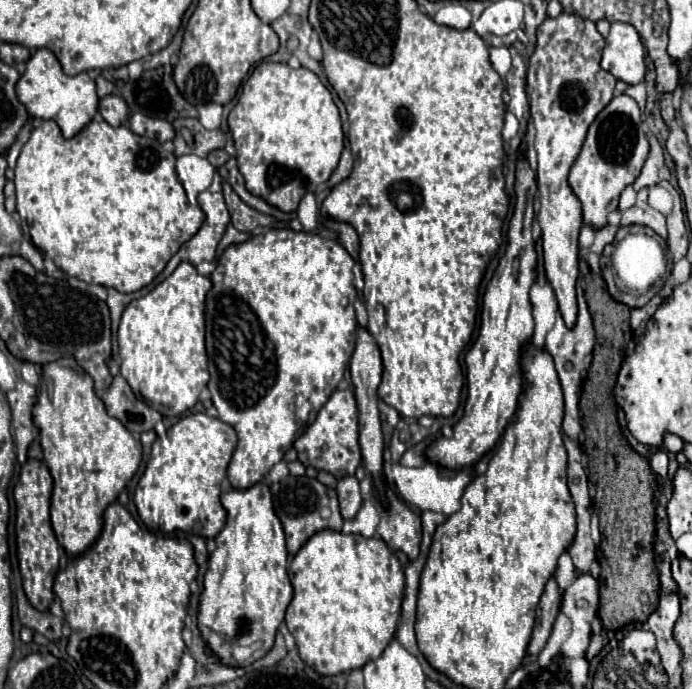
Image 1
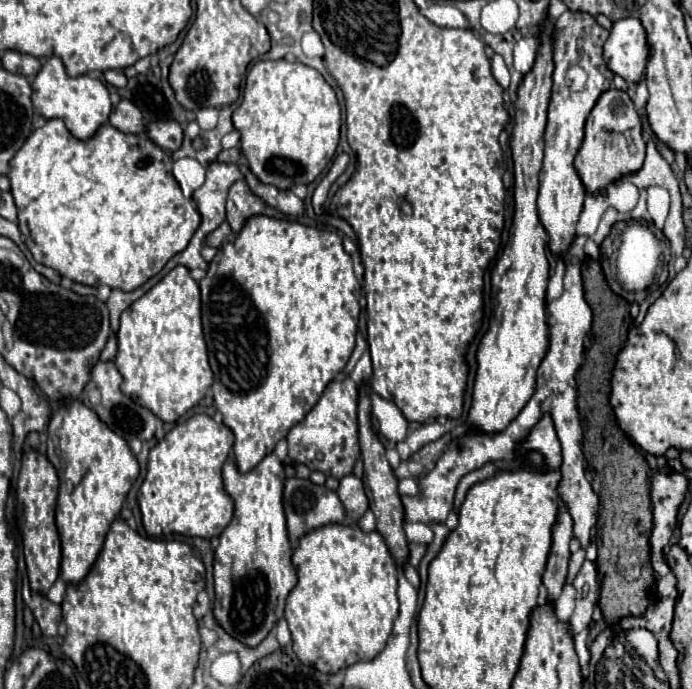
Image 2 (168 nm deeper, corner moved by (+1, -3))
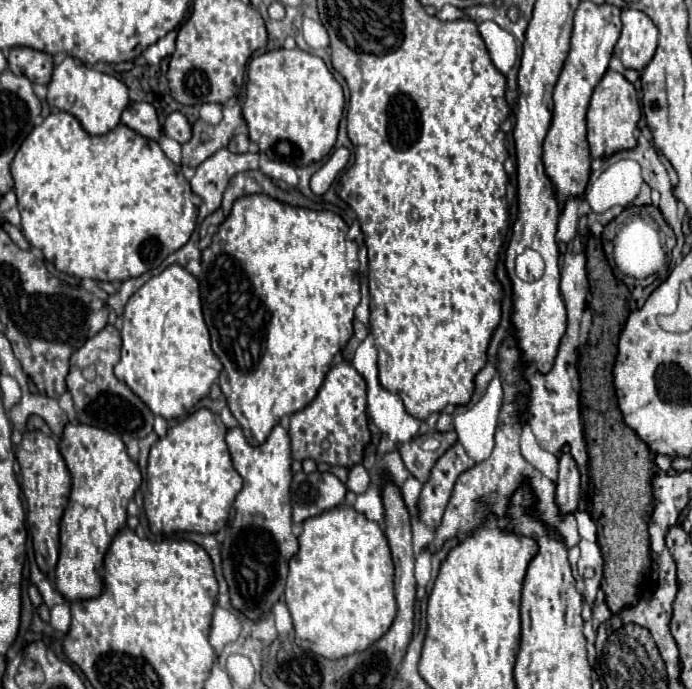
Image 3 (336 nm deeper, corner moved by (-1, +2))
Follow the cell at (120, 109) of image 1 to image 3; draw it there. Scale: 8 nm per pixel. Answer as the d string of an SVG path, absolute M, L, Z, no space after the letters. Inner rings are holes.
M131 102L123 116L121 116L121 122L125 126L129 126L131 130L139 132L141 136L145 138L151 138L155 142L159 142L159 138L163 136L163 130L161 130L161 124L159 124L159 118L157 118L157 112L151 104L147 102Z

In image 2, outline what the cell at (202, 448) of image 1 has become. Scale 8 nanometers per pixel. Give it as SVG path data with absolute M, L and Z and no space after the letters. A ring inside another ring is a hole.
M193 415L187 421L175 425L149 453L147 475L139 489L139 509L143 515L143 527L149 536L165 536L169 539L173 534L191 535L191 537L219 537L221 531L229 525L233 517L233 501L223 489L221 469L229 459L233 449L233 431L223 423L215 423L209 415Z

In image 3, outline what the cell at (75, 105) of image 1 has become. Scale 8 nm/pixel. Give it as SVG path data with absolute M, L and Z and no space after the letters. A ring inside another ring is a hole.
M67 56L59 66L53 70L53 78L47 86L47 102L53 110L71 112L89 134L107 134L121 122L121 112L129 104L129 88L125 82L111 74L97 72L87 68L85 64L77 62L75 58Z

